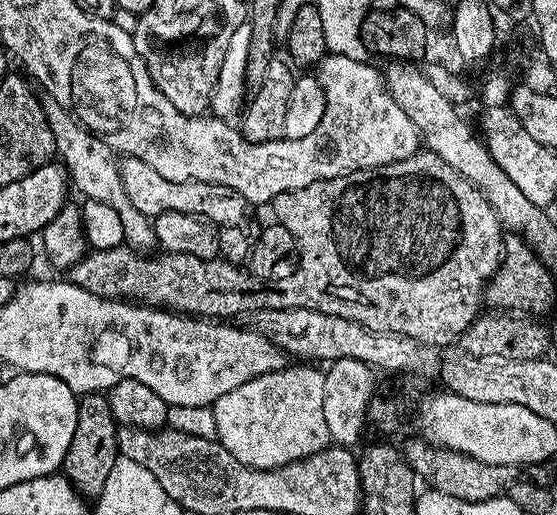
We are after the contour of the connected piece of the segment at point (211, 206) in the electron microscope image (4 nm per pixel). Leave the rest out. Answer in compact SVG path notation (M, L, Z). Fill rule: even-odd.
M122 156L119 164L123 191L127 191L127 199L131 199L131 203L135 203L137 210L145 217L152 219L158 217L160 213L190 213L211 219L218 227L239 225L246 220L244 217L247 202L243 199L243 195L239 195L227 187L202 181L188 181L187 183L168 181L163 179L163 175L159 175L159 171L147 167L147 163L143 163L143 159L134 157Z

